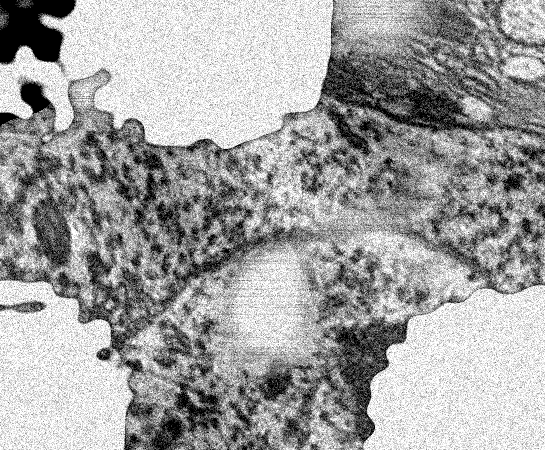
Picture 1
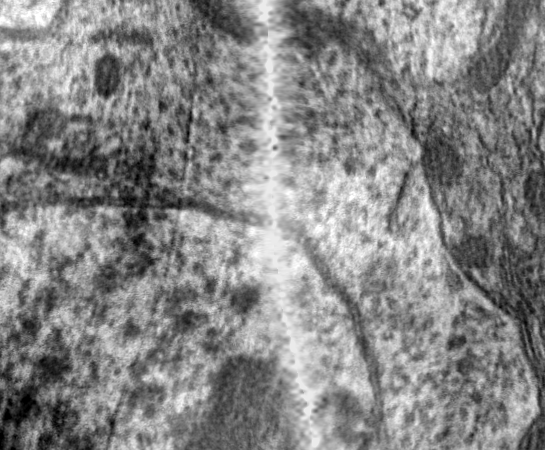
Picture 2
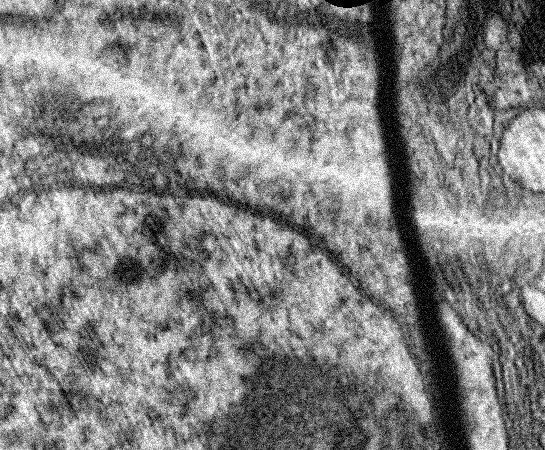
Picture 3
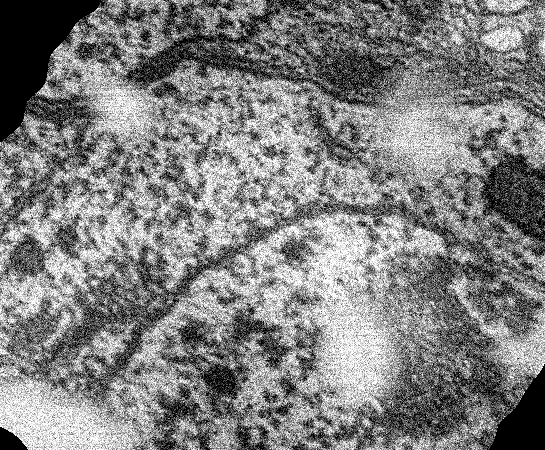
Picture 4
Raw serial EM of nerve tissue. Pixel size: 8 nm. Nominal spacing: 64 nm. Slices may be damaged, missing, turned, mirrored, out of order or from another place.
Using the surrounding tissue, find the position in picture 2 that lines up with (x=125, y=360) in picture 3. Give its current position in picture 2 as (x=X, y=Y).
(x=88, y=368)

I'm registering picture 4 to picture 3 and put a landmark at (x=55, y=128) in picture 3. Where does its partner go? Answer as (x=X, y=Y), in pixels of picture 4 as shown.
(x=49, y=350)

